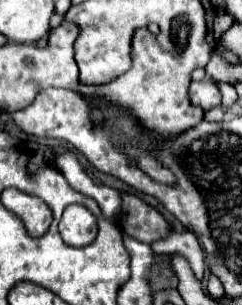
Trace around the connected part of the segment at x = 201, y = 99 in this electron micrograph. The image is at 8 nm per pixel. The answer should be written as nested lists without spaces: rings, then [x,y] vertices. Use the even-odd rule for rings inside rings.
[[[208,79],[192,83],[190,85],[190,103],[204,109],[204,111],[210,111],[220,105],[220,91]]]

